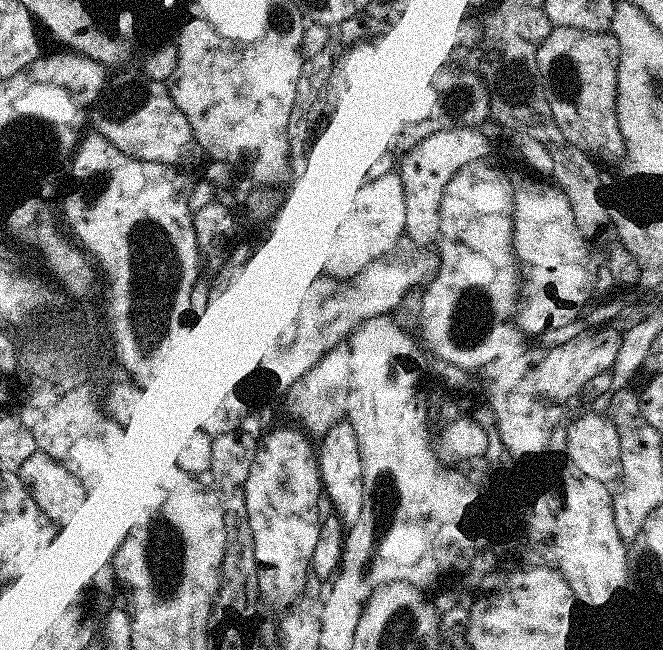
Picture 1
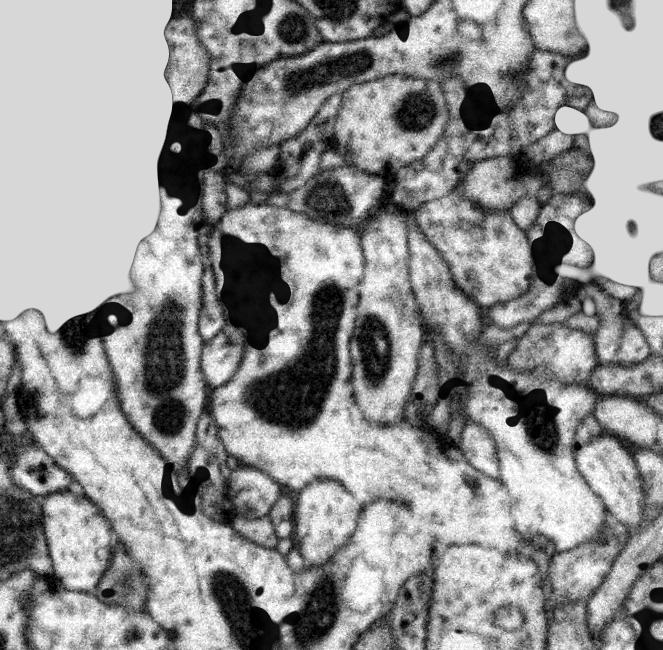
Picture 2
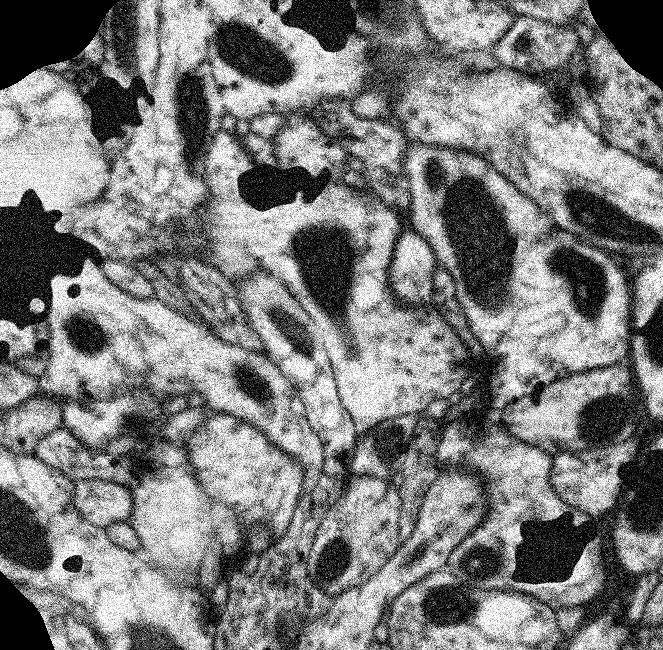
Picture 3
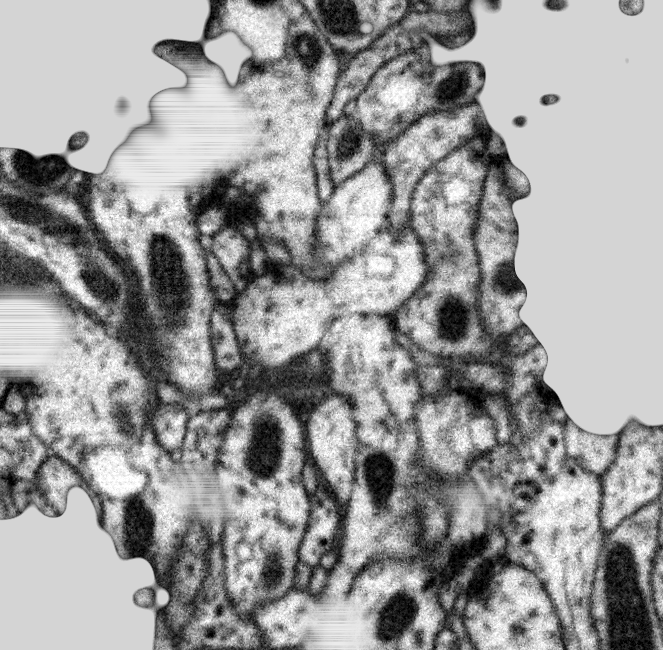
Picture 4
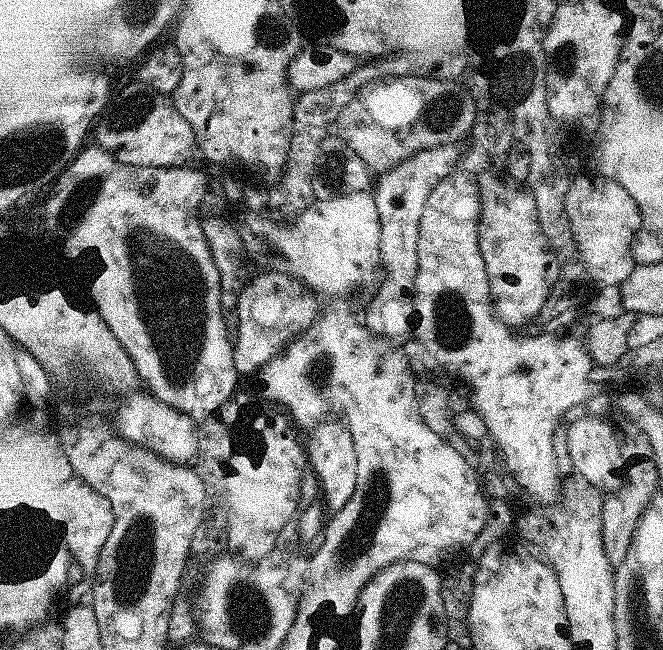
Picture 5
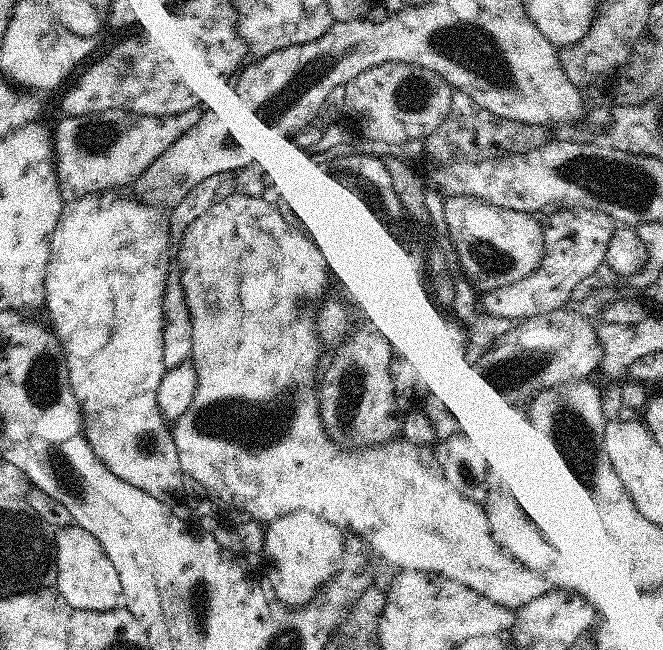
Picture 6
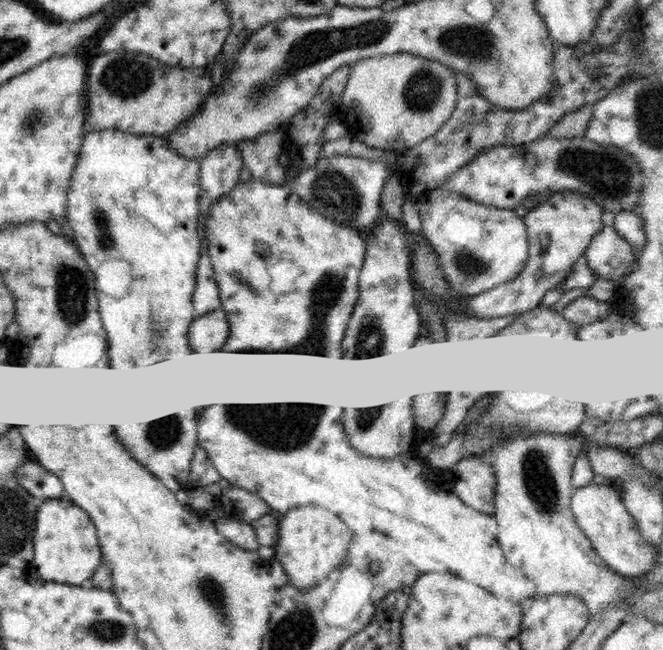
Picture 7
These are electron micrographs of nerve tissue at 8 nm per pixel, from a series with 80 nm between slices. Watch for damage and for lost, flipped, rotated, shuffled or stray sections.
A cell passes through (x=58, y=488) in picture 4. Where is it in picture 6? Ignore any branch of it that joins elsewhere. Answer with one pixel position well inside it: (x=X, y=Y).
(x=86, y=577)

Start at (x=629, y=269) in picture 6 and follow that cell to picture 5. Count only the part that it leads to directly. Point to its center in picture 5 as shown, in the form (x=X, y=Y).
(x=655, y=289)

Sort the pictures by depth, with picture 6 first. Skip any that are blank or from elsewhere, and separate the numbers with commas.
6, 7, 2, 3, 5, 1, 4

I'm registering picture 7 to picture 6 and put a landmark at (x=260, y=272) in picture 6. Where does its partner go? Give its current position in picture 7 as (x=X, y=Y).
(x=284, y=263)

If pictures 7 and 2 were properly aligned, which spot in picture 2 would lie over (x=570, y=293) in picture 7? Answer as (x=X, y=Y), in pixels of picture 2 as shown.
(x=571, y=308)

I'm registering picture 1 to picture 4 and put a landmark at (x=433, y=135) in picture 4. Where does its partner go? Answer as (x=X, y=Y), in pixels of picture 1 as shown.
(x=451, y=141)

